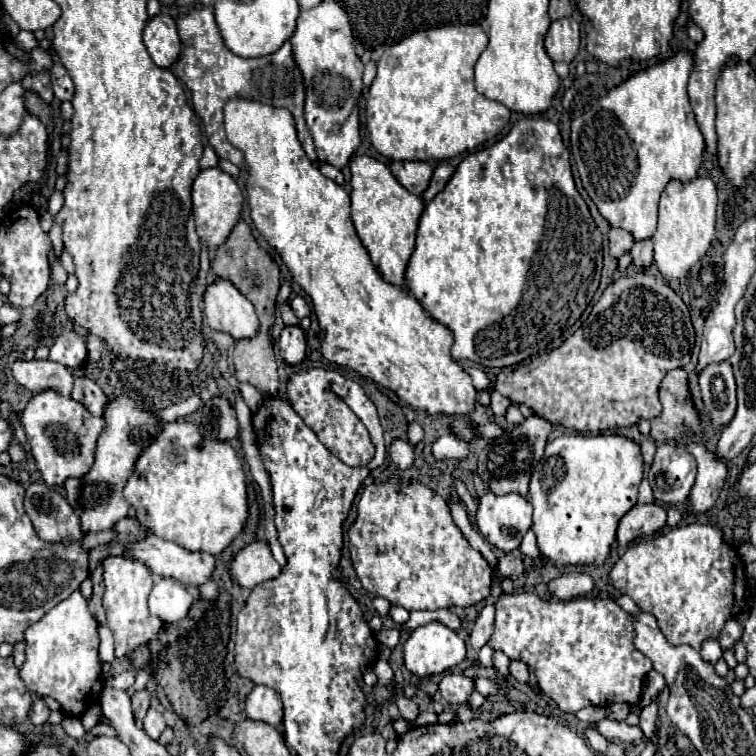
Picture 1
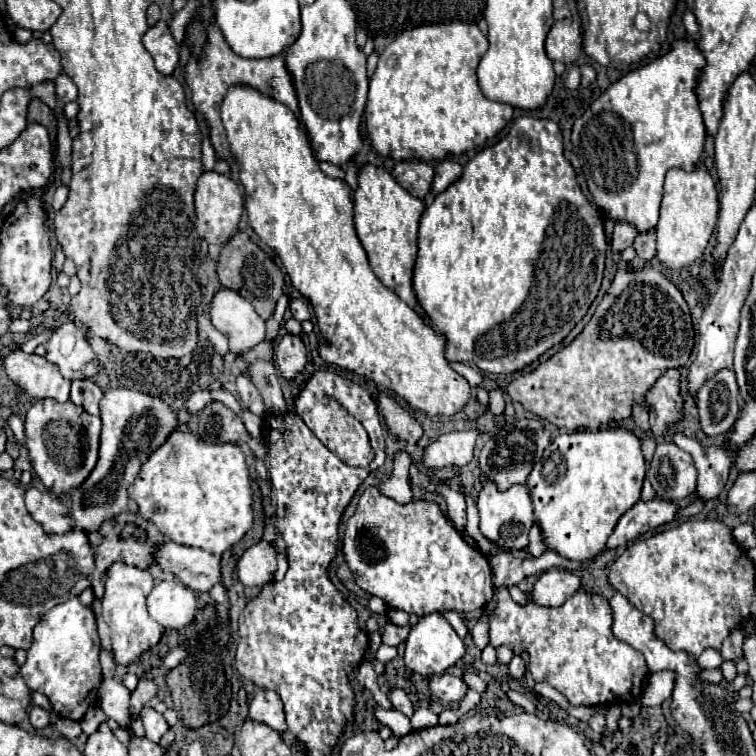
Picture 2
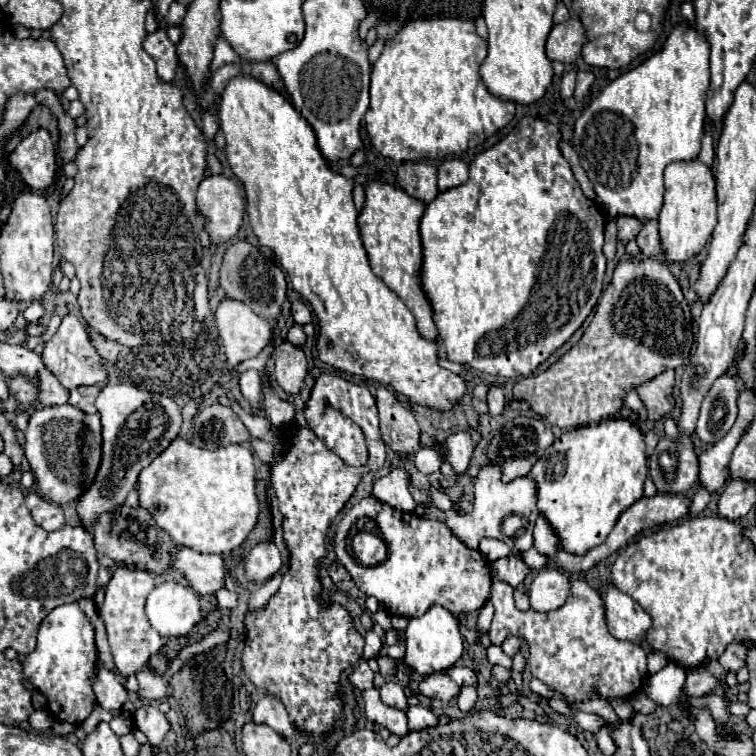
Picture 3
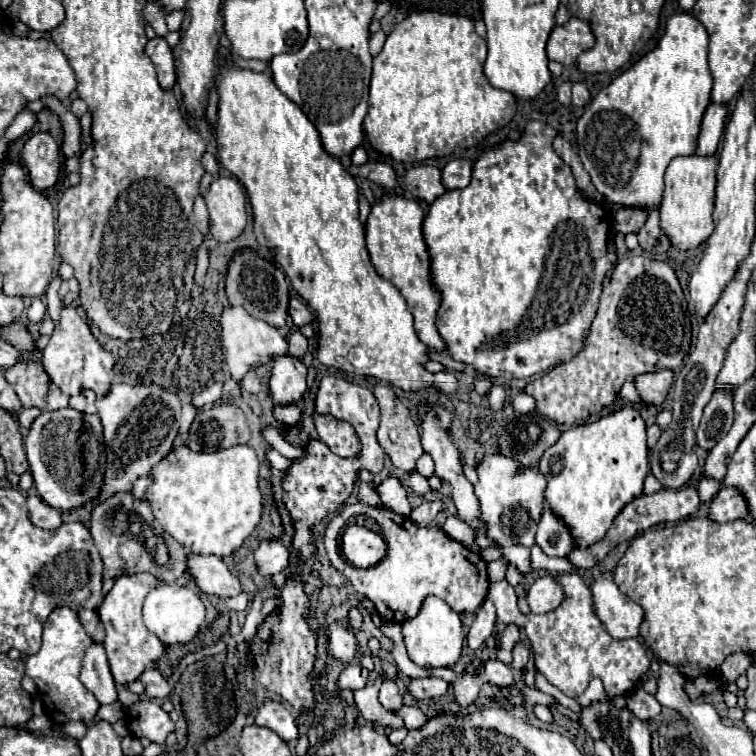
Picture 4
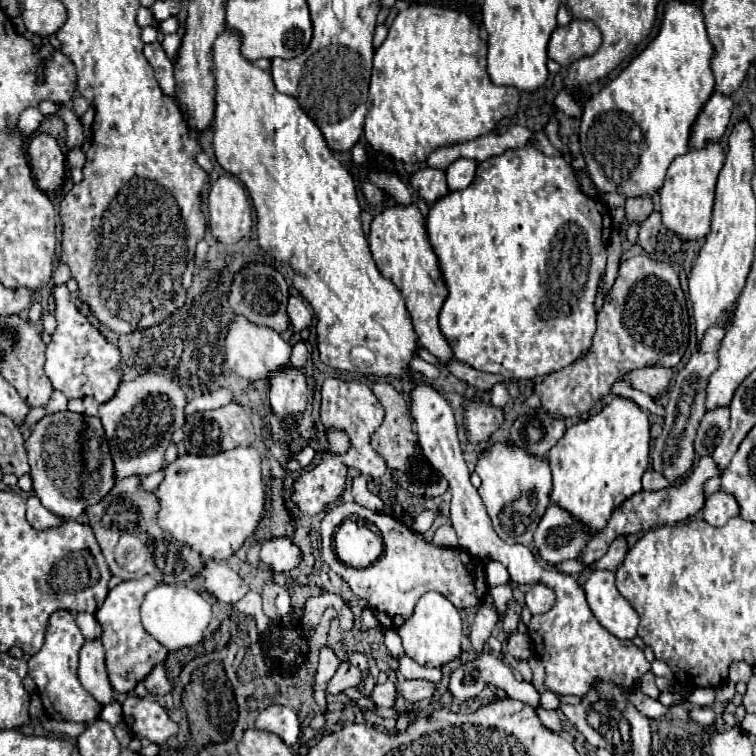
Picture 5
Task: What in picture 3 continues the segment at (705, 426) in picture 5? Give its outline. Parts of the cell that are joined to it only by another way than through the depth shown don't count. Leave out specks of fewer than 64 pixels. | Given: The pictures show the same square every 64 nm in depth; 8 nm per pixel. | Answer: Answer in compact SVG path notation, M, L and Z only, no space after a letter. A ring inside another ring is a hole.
M730 374L720 376L702 400L696 434L702 442L714 444L728 434L738 416L738 380Z

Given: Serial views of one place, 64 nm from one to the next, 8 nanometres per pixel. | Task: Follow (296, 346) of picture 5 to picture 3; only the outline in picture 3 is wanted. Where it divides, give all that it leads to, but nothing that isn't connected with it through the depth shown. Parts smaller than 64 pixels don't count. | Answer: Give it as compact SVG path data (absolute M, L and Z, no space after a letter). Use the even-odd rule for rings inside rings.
M292 324L292 326L288 328L286 338L288 338L292 344L296 344L296 346L302 346L302 344L306 342L306 334L304 334L304 330L302 330L300 324Z

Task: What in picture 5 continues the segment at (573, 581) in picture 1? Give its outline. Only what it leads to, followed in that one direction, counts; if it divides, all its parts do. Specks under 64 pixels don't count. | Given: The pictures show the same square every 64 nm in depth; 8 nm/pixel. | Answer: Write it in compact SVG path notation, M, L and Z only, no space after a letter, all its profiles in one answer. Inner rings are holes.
M534 584L526 592L526 606L530 608L532 614L544 614L544 612L548 612L554 602L556 602L556 594L546 584Z

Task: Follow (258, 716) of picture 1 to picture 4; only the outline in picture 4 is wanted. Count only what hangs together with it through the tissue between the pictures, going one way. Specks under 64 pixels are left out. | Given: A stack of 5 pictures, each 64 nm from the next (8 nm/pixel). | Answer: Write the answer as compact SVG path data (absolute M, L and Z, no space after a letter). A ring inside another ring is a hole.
M266 700L266 702L258 708L256 724L258 724L258 726L268 726L270 730L274 730L274 732L276 732L282 740L286 740L286 742L298 738L298 728L296 728L294 716L290 714L290 710L288 710L282 702Z

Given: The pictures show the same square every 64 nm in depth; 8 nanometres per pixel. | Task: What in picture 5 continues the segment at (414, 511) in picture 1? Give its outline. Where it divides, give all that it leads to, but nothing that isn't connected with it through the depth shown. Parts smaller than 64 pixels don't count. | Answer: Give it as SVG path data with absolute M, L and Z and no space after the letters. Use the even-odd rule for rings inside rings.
M356 502L332 504L326 510L320 534L322 534L322 550L320 550L322 560L350 584L350 590L358 598L368 600L368 606L372 608L382 628L400 628L408 620L408 616L412 616L416 600L428 590L442 594L458 610L478 606L484 594L488 592L484 562L480 558L468 556L468 552L464 552L462 548L438 546L432 540L424 538L424 534L410 530L402 520L390 514L368 510ZM353 514L376 525L382 534L384 544L384 554L376 560L376 564L360 570L344 566L334 552L334 532Z

